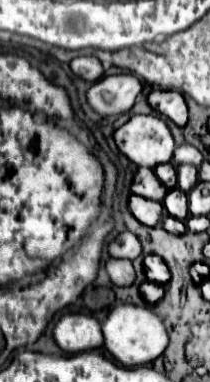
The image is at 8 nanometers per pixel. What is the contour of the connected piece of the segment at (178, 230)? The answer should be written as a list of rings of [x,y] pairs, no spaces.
[[[171,217],[163,219],[161,225],[163,225],[163,229],[167,229],[167,231],[173,233],[173,235],[183,235],[183,233],[187,231],[187,227],[185,227],[183,221],[179,221],[179,219],[171,219]]]

